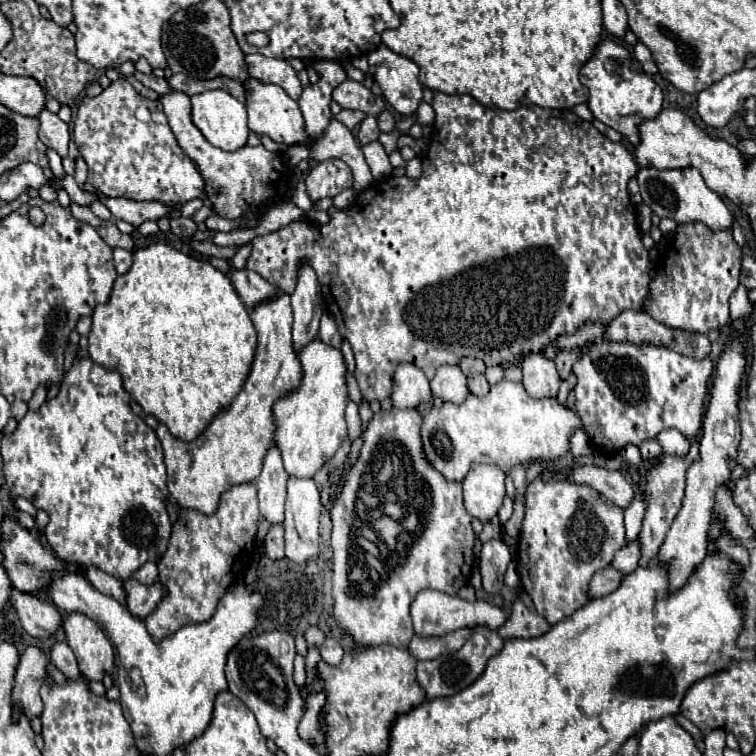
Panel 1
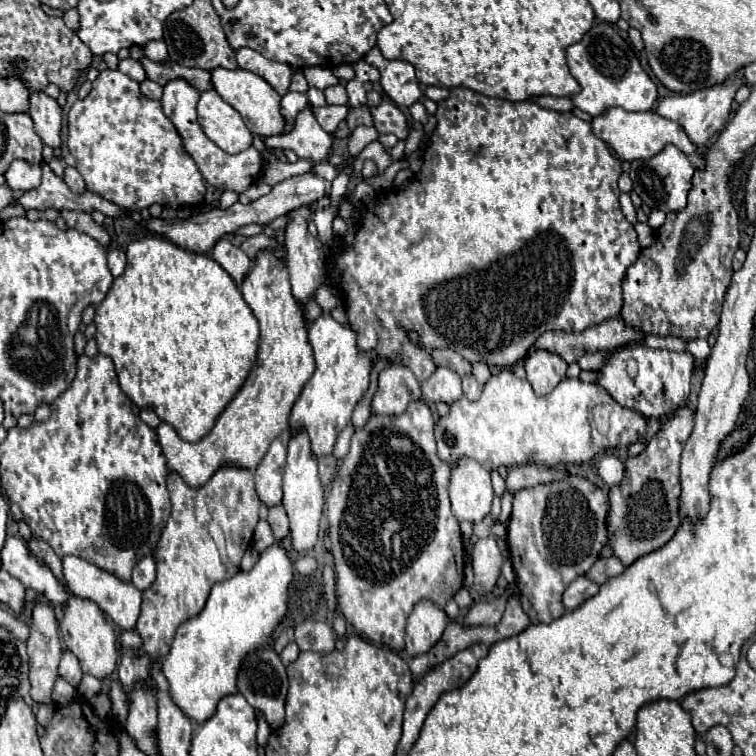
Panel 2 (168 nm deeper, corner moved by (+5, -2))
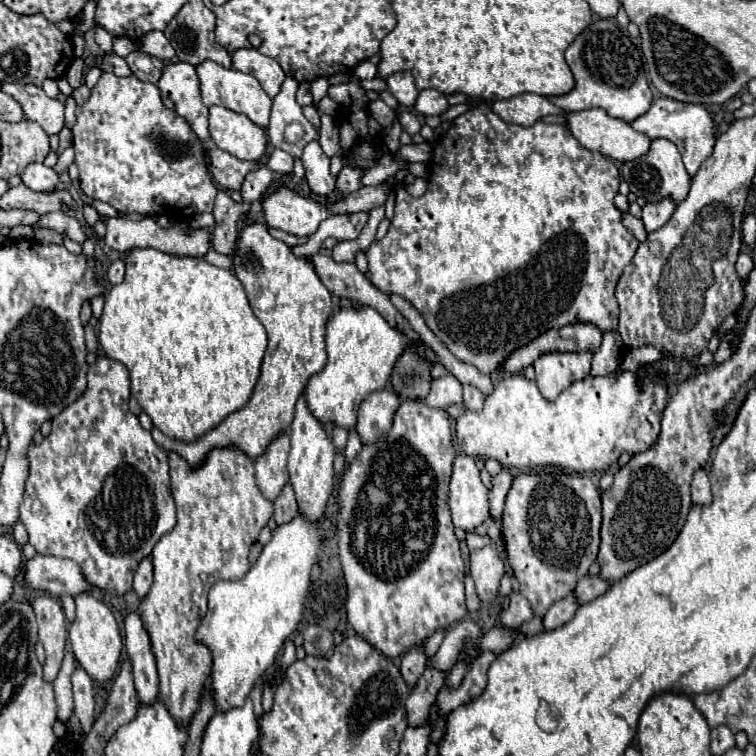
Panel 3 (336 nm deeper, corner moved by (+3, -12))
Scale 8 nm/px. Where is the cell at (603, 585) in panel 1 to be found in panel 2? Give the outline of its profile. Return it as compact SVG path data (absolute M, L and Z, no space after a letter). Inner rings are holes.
M579 576L567 586L563 594L563 606L565 610L575 610L577 606L581 606L585 600L595 596L597 592L599 592L599 584L595 584L587 576Z

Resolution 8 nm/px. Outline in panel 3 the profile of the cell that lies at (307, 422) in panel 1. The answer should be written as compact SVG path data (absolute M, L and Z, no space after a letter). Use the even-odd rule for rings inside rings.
M361 304L359 308L341 308L329 318L327 324L327 364L321 372L311 376L305 396L309 410L321 422L335 422L337 426L351 428L357 420L357 408L367 394L383 390L389 382L389 372L401 356L407 336L391 326L375 308Z

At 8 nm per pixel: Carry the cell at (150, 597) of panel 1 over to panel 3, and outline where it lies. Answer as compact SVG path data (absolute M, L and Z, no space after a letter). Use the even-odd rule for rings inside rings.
M35 554L31 560L23 562L23 582L33 590L49 592L57 598L61 594L77 596L79 592L91 590L91 584L73 560L43 554Z

